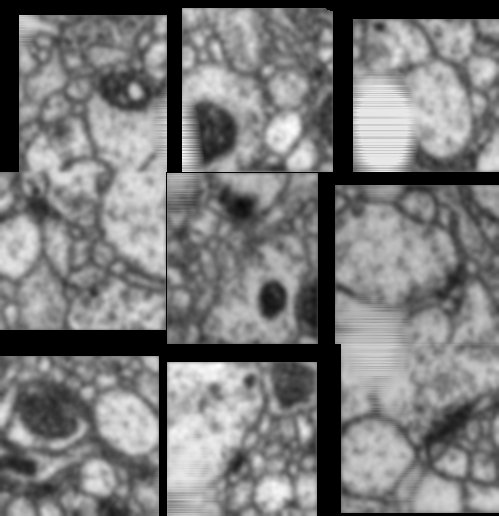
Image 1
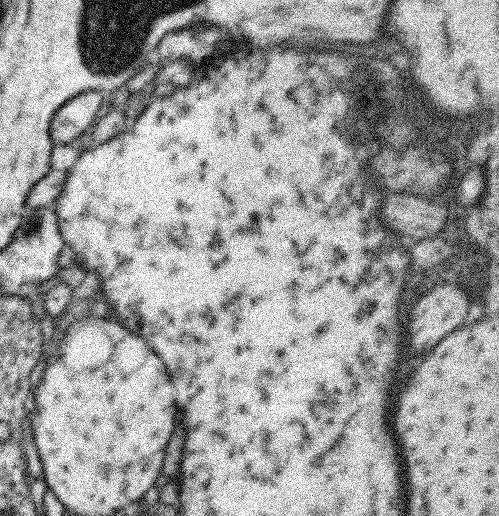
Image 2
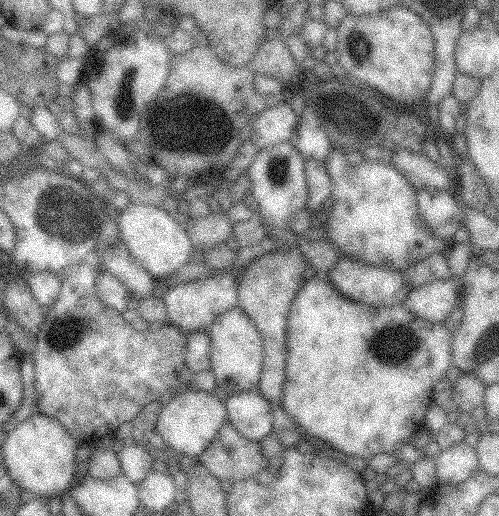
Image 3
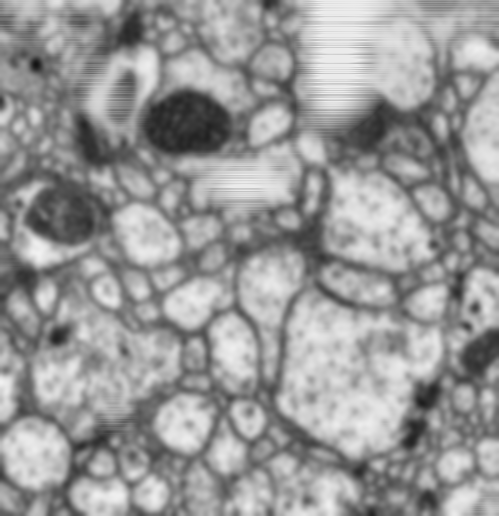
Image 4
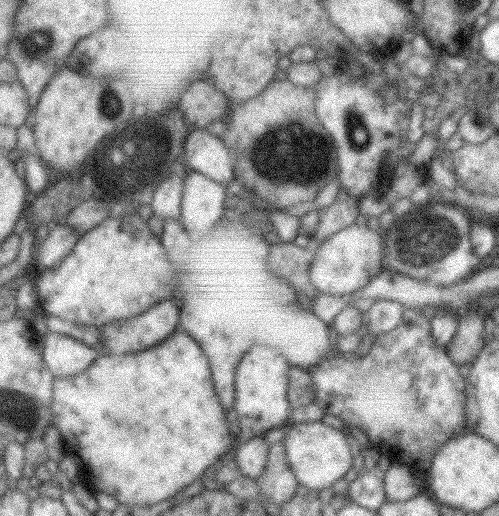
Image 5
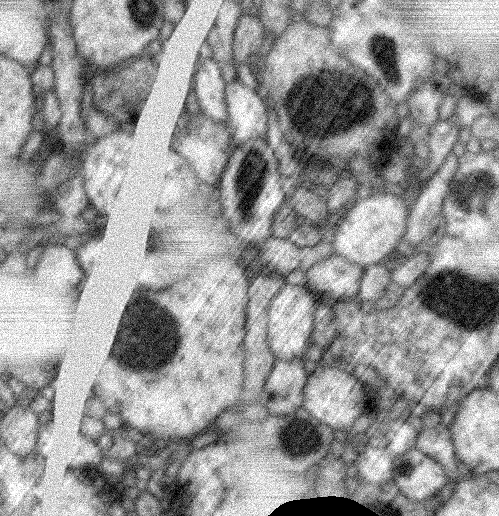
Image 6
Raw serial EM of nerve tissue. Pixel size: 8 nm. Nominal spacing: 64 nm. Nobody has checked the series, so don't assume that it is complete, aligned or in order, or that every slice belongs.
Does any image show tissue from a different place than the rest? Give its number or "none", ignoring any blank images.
2

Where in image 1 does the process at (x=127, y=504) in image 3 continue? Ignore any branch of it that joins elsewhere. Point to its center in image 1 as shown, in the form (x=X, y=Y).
(x=439, y=500)

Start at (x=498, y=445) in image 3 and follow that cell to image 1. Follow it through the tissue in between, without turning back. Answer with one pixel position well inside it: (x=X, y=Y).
(x=308, y=493)

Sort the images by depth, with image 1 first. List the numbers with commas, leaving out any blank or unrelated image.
1, 5, 4, 3, 6

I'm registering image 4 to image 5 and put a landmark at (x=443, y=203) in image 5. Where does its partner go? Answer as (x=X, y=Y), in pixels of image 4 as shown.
(x=36, y=182)

